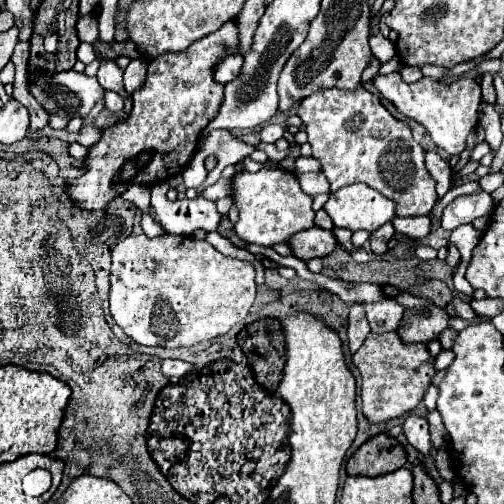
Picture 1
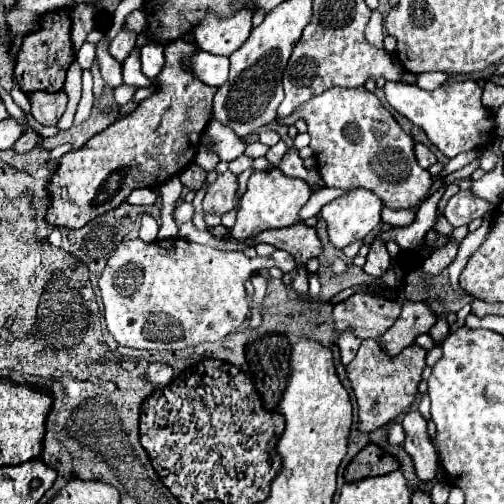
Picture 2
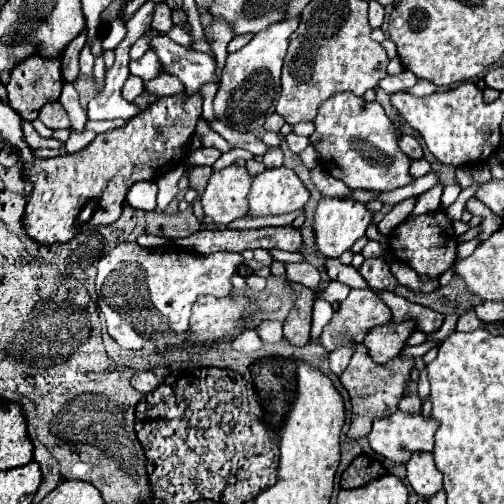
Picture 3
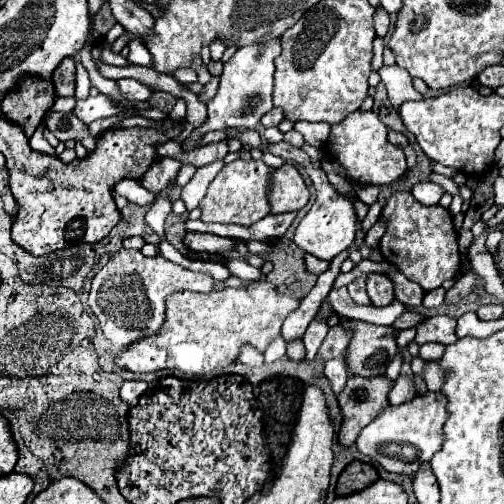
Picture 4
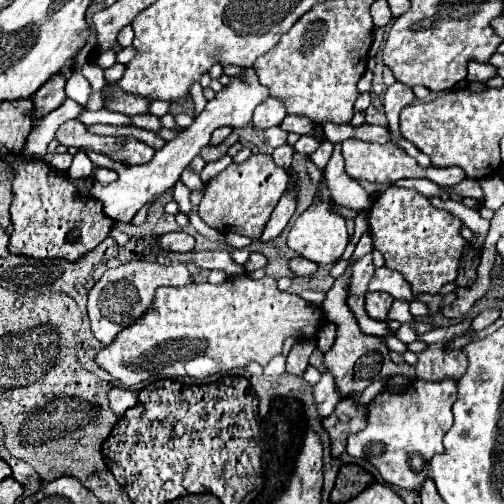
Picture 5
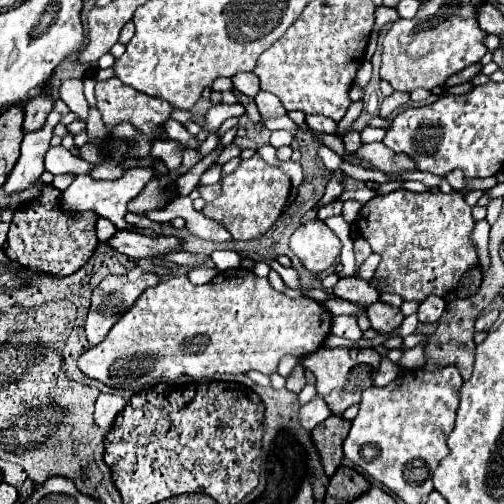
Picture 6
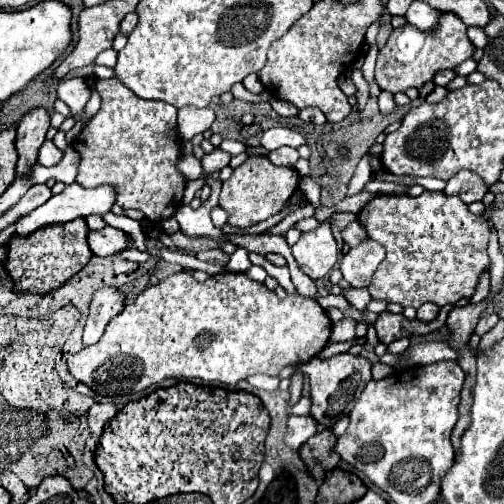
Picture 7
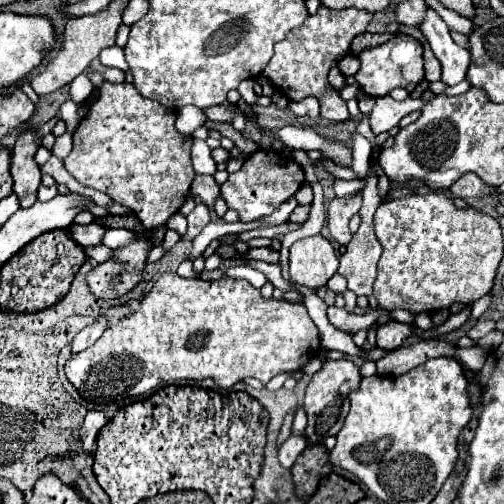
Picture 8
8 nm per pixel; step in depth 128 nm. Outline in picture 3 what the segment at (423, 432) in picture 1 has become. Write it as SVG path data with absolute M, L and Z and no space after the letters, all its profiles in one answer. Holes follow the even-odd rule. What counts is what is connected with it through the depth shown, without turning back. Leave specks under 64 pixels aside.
M406 394L406 396L400 400L398 408L400 408L402 412L420 412L420 410L422 410L422 400L418 398L418 394ZM414 452L406 468L408 468L408 482L412 484L416 494L430 498L442 488L442 476L434 464L432 452Z

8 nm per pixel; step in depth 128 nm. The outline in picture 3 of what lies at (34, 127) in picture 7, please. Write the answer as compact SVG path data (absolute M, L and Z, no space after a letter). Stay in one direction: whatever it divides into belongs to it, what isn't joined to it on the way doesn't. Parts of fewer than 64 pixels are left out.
M84 28L62 52L62 78L66 82L74 82L74 78L78 76L78 54L86 44L86 34L88 30Z

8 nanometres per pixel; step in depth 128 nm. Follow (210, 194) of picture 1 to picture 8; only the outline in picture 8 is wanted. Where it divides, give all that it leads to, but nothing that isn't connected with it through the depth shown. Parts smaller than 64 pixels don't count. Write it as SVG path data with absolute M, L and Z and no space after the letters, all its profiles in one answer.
M256 150L244 160L244 166L238 172L228 176L228 180L220 186L220 194L226 200L228 208L238 212L238 218L242 222L250 222L272 214L284 200L294 196L302 184L304 172L294 160L282 158L274 150Z

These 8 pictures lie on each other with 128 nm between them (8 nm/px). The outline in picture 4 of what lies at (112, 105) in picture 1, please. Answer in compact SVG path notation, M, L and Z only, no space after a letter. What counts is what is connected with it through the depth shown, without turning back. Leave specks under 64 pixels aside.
M122 78L118 80L118 88L120 88L120 94L126 98L126 100L148 100L152 90L144 84L140 84L139 81L132 78Z

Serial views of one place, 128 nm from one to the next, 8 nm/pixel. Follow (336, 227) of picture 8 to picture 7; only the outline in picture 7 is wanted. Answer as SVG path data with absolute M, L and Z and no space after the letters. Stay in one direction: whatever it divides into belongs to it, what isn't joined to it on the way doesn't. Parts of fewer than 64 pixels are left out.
M352 222L348 228L342 230L342 238L350 248L356 248L366 238L366 232L364 232L364 228L360 228L358 222Z

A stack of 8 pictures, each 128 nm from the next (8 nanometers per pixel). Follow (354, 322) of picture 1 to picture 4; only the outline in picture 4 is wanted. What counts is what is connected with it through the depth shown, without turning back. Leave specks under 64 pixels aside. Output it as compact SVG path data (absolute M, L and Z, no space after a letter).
M338 356L336 360L328 360L326 366L324 366L324 374L328 376L328 380L332 382L334 392L338 394L346 386L346 378L348 378L344 356Z

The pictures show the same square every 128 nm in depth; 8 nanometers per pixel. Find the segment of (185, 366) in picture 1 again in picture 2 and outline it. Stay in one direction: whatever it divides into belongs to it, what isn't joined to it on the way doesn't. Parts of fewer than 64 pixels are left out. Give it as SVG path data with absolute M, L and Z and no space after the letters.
M154 362L150 364L146 378L156 386L156 388L164 388L172 378L174 378L174 368L164 364L164 362Z

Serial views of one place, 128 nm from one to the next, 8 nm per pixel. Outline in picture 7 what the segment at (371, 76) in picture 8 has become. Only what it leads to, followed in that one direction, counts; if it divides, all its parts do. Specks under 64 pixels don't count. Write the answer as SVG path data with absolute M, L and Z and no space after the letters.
M440 12L440 20L434 32L420 32L416 26L396 28L386 46L378 54L376 62L376 82L382 90L392 94L406 92L408 88L420 88L426 82L432 82L432 76L440 70L452 70L462 60L472 58L476 46L466 36L466 24L452 12Z

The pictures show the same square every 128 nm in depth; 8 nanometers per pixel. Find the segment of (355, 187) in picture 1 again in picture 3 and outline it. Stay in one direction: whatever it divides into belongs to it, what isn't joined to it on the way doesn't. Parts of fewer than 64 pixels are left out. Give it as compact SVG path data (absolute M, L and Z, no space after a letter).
M322 198L314 214L314 232L318 250L328 258L340 258L342 252L350 250L352 244L366 234L366 228L372 224L372 212L366 204L352 198Z

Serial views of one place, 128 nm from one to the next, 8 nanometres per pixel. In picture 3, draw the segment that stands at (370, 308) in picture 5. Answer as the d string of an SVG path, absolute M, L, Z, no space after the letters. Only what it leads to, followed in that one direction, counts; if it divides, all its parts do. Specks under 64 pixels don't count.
M382 256L364 260L364 264L358 268L358 272L364 276L364 280L368 282L368 286L374 292L378 292L378 290L394 290L394 286L398 284Z

